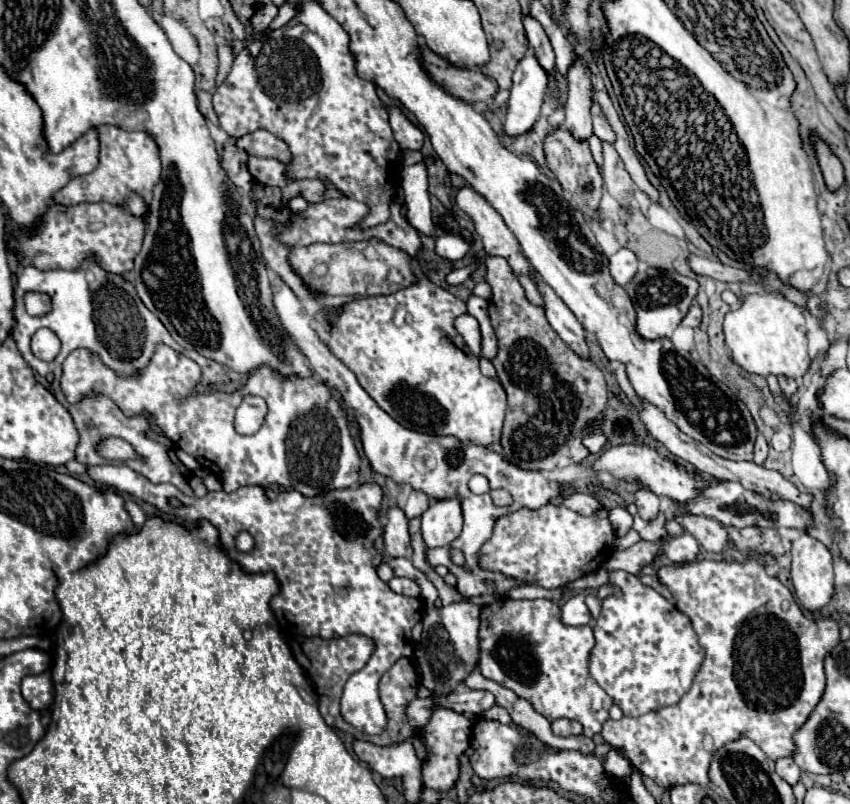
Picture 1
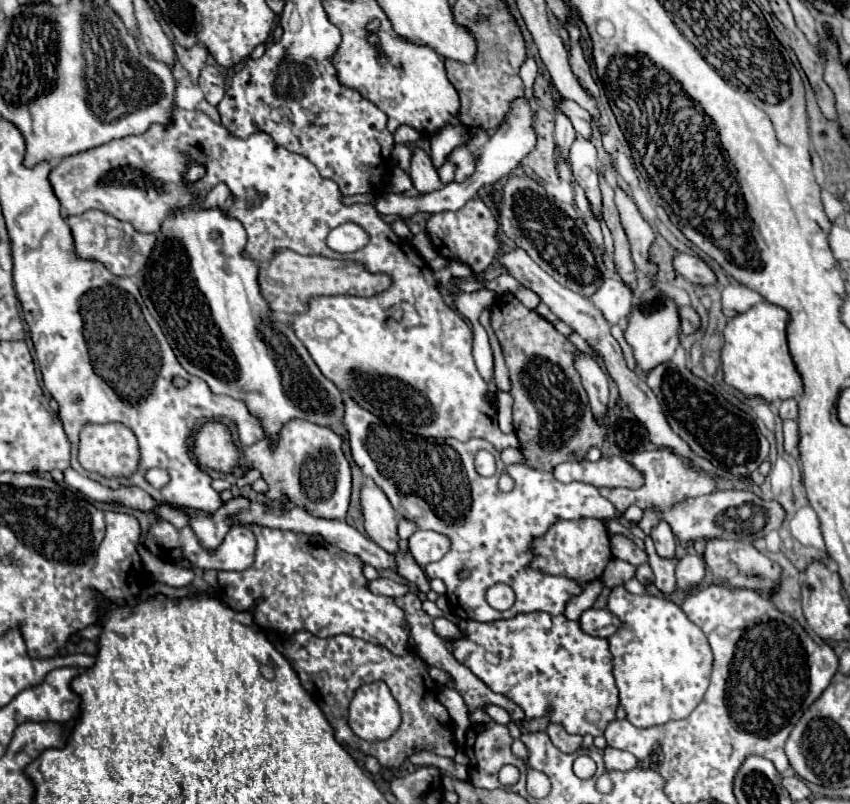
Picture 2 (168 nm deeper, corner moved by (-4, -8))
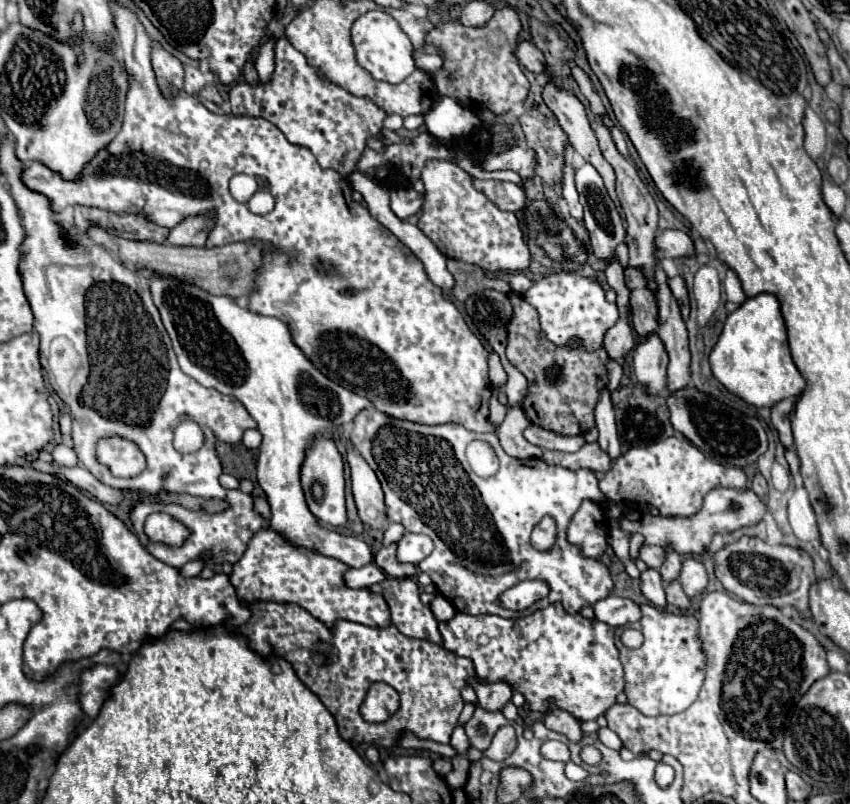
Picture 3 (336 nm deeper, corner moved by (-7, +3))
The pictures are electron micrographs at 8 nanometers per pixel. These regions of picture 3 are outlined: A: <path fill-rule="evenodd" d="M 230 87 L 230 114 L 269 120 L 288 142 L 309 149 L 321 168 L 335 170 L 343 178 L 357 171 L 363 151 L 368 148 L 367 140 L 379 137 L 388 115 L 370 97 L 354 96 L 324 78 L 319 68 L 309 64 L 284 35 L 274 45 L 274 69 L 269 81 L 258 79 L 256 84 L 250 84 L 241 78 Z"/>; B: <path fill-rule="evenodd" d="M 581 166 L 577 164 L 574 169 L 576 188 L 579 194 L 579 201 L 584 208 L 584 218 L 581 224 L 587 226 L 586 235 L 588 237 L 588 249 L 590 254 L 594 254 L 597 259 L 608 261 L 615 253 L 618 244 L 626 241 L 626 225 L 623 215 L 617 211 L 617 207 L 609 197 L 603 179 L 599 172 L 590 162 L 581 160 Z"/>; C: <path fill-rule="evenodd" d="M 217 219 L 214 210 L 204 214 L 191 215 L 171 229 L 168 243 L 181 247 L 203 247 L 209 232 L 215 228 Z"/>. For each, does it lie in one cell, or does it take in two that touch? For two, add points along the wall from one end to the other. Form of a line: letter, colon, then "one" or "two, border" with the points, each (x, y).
A: one
B: one
C: one

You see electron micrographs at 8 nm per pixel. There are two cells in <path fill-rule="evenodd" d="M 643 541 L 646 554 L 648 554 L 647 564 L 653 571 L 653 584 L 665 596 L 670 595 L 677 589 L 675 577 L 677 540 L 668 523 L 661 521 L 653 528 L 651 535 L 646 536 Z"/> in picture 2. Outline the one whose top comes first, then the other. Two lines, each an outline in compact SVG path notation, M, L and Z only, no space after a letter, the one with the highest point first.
M661 521L653 528L649 536L655 545L656 554L666 559L675 558L677 540L674 538L668 523Z
M646 536L644 547L646 554L648 554L649 566L653 571L653 584L656 585L665 596L670 595L677 589L677 581L675 577L675 567L677 559L666 559L656 554L655 545L649 536Z

